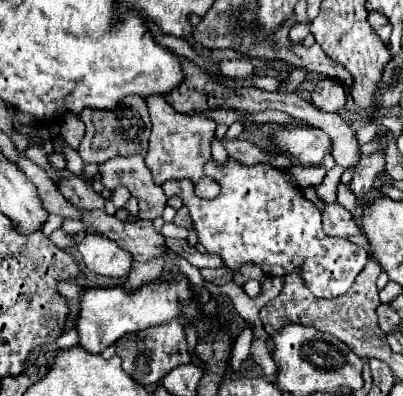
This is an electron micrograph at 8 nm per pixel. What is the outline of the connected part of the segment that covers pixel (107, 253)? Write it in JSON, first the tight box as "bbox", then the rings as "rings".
{"bbox":[79,233,133,279],"rings":[[[87,233],[79,243],[79,253],[83,263],[99,275],[121,279],[131,271],[133,259],[129,253],[99,233]]]}

